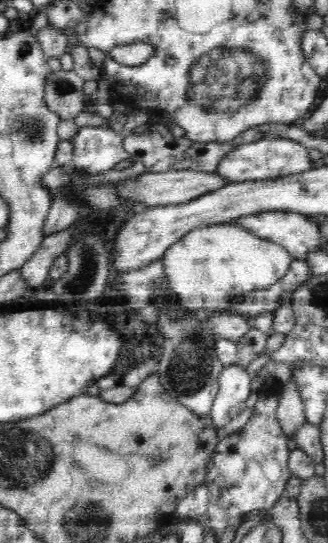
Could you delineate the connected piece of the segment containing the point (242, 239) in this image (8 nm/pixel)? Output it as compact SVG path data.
M233 223L193 229L167 249L163 266L170 290L187 310L227 312L227 304L280 281L288 271L291 255L278 244L259 238Z

